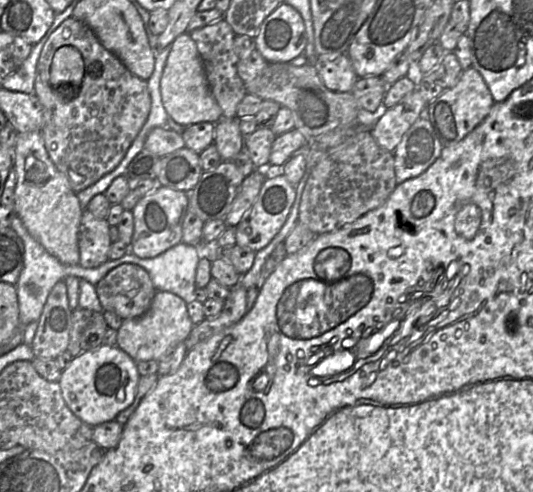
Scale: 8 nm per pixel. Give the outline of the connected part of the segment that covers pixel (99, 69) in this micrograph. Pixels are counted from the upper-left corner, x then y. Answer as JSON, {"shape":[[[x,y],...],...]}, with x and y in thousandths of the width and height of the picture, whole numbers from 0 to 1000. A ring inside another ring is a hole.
{"shape":[[[137,33],[120,41],[83,89],[68,138],[64,191],[81,222],[77,270],[88,311],[141,392],[174,376],[223,335],[272,252],[283,222],[276,165],[248,150],[218,112],[191,91],[161,49]],[[118,93],[143,98],[158,124],[158,157],[144,181],[133,173],[101,177],[96,169],[96,128],[103,106]]]}

